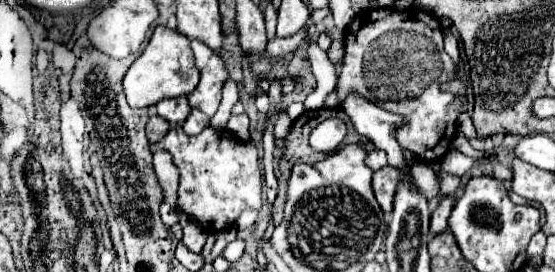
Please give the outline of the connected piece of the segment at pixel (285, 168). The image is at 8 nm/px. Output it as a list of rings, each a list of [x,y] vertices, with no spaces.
[[[315,109],[315,111],[305,111],[291,127],[291,133],[283,139],[285,143],[285,153],[283,153],[283,161],[279,163],[279,193],[277,199],[273,201],[273,227],[279,225],[279,221],[283,219],[283,207],[285,207],[285,191],[287,191],[287,179],[291,173],[291,167],[295,163],[309,163],[315,165],[319,161],[323,161],[330,154],[326,152],[315,151],[309,145],[309,133],[315,129],[315,125],[319,125],[323,119],[327,117],[335,117],[335,109]]]

